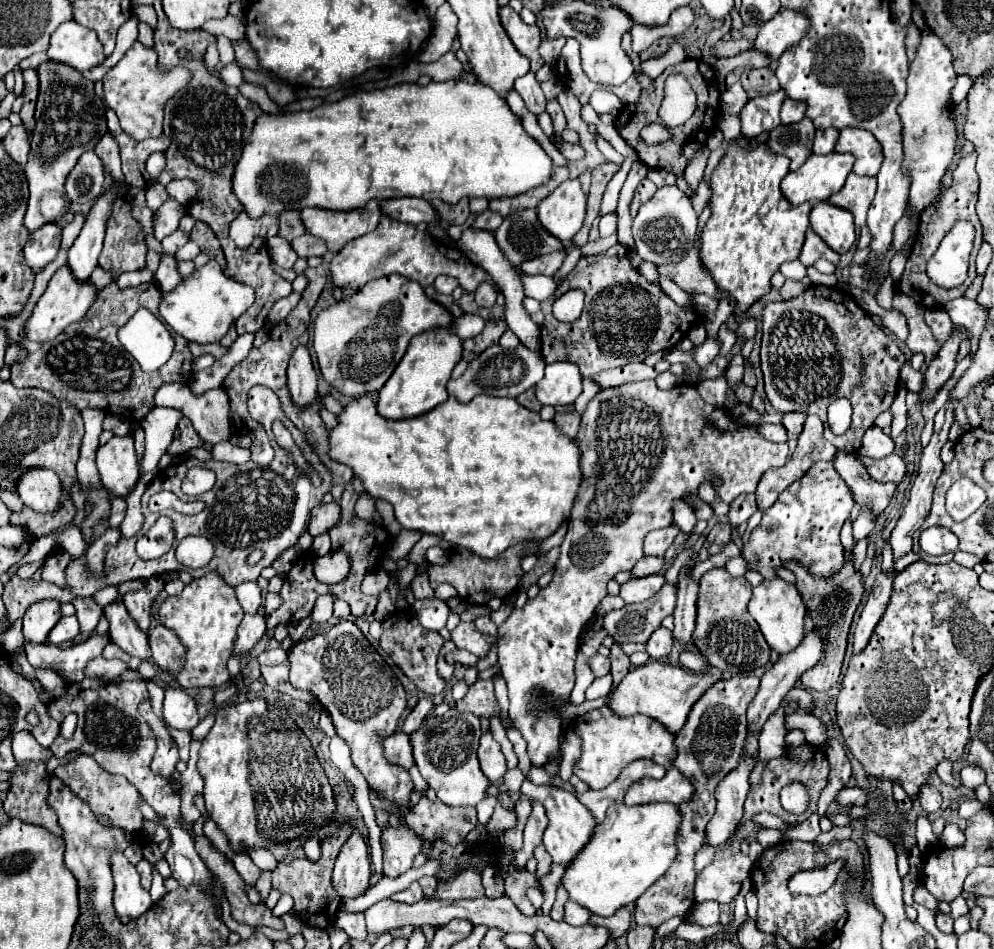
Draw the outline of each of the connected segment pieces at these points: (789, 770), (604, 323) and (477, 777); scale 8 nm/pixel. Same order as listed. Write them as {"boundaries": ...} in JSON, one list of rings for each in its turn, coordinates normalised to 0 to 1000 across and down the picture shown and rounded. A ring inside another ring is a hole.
{"boundaries":[[[[811,784],[803,786],[803,788],[791,788],[789,795],[785,799],[777,799],[777,801],[771,801],[769,803],[769,813],[767,813],[767,822],[763,828],[757,828],[755,835],[753,835],[753,841],[751,841],[751,847],[748,847],[748,864],[755,864],[761,856],[775,856],[775,858],[781,858],[785,860],[791,868],[805,868],[809,866],[815,858],[819,858],[822,854],[823,841],[825,841],[825,835],[831,830],[833,826],[833,803],[831,803],[831,795],[829,790],[825,788],[815,788]],[[797,822],[807,822],[811,828],[813,828],[813,835],[815,835],[815,851],[811,854],[811,858],[807,860],[799,860],[799,858],[787,858],[787,849],[785,849],[785,832],[797,824]]],[[[624,255],[608,268],[586,270],[575,287],[577,289],[563,299],[561,310],[565,310],[567,303],[586,303],[590,308],[590,322],[586,333],[575,341],[557,337],[553,325],[545,322],[549,337],[545,341],[543,371],[551,384],[557,379],[577,381],[586,396],[592,398],[634,381],[648,381],[658,371],[674,369],[704,339],[698,327],[686,327],[662,301],[650,297],[650,293],[636,282],[632,261]]],[[[453,746],[445,754],[433,754],[429,763],[410,776],[425,820],[451,849],[479,849],[489,839],[493,824],[487,820],[479,799],[483,773],[483,759],[477,752]]]]}

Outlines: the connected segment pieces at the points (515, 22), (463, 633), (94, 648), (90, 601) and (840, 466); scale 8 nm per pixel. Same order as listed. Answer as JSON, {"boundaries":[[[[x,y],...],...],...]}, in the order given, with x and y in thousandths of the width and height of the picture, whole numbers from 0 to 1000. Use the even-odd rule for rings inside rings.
{"boundaries":[[[[513,6],[503,11],[503,21],[505,21],[505,27],[507,27],[511,40],[519,48],[519,53],[533,63],[533,74],[541,76],[547,70],[547,63],[541,57],[541,48],[543,48],[541,27],[529,27],[525,23],[525,19]]],[[[463,655],[453,666],[453,670],[455,670],[455,677],[459,679],[459,683],[469,683],[471,687],[479,689],[481,693],[489,691],[491,683],[499,677],[499,672],[493,672],[493,670],[481,666],[479,660],[477,660],[477,655]]],[[[93,668],[87,677],[72,681],[72,683],[58,683],[52,679],[36,679],[26,677],[26,693],[34,704],[52,704],[56,708],[64,708],[66,719],[80,719],[85,717],[85,702],[103,689],[105,681],[111,677],[111,670]]],[[[93,628],[74,630],[72,634],[76,639],[76,651],[80,655],[80,664],[95,664],[99,653],[103,651],[103,639],[99,639]]],[[[849,474],[843,476],[839,493],[857,516],[857,525],[861,531],[875,537],[879,544],[885,544],[893,535],[895,525],[901,518],[901,510],[897,508],[887,510],[877,506],[875,499],[869,495],[869,491],[865,491],[865,487],[861,487],[861,483],[857,483],[857,478]]]]}

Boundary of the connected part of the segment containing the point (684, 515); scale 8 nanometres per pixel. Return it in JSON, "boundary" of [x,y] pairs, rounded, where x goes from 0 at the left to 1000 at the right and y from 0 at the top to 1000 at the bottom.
{"boundary":[[[680,529],[680,542],[678,542],[678,552],[688,561],[688,563],[698,563],[700,556],[700,542],[690,529]]]}

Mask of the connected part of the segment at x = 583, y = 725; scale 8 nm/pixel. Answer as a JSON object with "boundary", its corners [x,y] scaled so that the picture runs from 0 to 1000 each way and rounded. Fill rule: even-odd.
{"boundary":[[[610,744],[604,748],[594,748],[588,754],[581,754],[575,761],[577,773],[586,780],[586,795],[581,803],[577,805],[577,816],[588,822],[594,832],[606,832],[614,824],[618,824],[628,807],[632,803],[642,799],[654,799],[660,805],[674,809],[676,799],[680,797],[678,786],[678,773],[672,773],[664,761],[652,757],[652,754],[632,754],[632,757],[620,757]]]}

